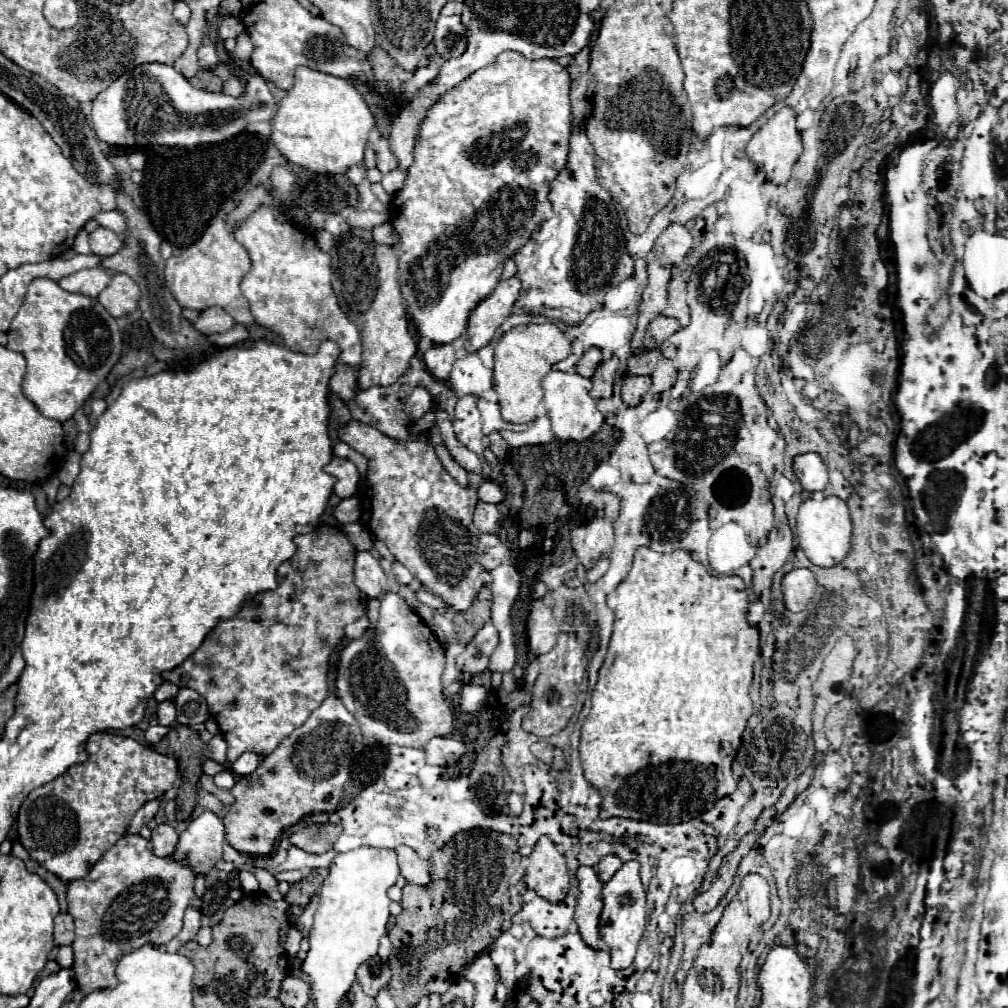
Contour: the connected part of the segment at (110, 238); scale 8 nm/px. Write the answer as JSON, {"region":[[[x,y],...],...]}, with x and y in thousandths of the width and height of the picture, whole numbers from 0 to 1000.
{"region":[[[96,225],[92,231],[88,231],[88,243],[92,251],[100,255],[108,255],[120,247],[120,237],[110,227]]]}

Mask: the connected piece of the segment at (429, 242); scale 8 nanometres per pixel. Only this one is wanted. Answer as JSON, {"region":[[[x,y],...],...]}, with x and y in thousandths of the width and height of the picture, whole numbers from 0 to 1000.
{"region":[[[499,51],[491,63],[467,72],[461,80],[445,88],[432,104],[424,108],[424,114],[418,122],[416,136],[412,140],[412,162],[406,168],[406,174],[402,178],[402,184],[398,189],[390,193],[388,199],[388,221],[392,229],[396,231],[398,237],[398,247],[396,247],[396,269],[398,269],[398,291],[404,297],[404,309],[408,316],[412,318],[416,332],[424,334],[430,340],[447,340],[455,334],[461,332],[463,326],[463,316],[465,309],[481,297],[497,277],[499,263],[505,255],[509,255],[521,239],[527,235],[527,231],[533,227],[535,221],[543,219],[547,215],[547,201],[543,197],[547,186],[545,182],[555,174],[559,164],[563,162],[563,152],[564,152],[564,136],[566,136],[566,98],[564,98],[564,86],[566,86],[566,76],[559,64],[555,64],[549,59],[531,59],[525,61],[517,53],[511,51]]]}

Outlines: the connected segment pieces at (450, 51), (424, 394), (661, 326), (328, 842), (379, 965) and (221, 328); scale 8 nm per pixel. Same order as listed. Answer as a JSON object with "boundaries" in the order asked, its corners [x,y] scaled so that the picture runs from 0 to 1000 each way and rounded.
{"boundaries":[[[[438,15],[433,21],[431,39],[433,52],[443,57],[455,57],[462,49],[461,27],[455,17]]],[[[412,384],[406,390],[406,394],[404,394],[404,412],[408,414],[408,418],[418,416],[430,404],[428,396],[430,394],[428,394],[428,390],[422,384]]],[[[654,313],[650,318],[646,318],[642,336],[640,336],[640,346],[652,346],[658,342],[658,338],[668,332],[674,326],[674,320],[668,314],[658,314]]],[[[309,816],[309,818],[301,820],[295,826],[289,826],[287,834],[291,838],[299,840],[301,844],[322,846],[322,844],[330,842],[336,826],[338,826],[336,818],[330,818],[330,816]]],[[[374,947],[354,961],[354,973],[358,975],[362,987],[368,987],[368,989],[372,989],[380,979],[384,979],[386,971],[388,971],[386,955]]],[[[209,305],[209,307],[203,307],[197,316],[193,318],[193,326],[203,330],[203,332],[211,332],[211,330],[223,330],[227,328],[229,324],[233,322],[231,314],[227,311],[223,311],[221,307],[217,305]]]]}

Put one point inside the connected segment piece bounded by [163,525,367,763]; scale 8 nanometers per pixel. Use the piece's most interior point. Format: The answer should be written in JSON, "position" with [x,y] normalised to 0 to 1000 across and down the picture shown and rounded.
{"position":[261,666]}

